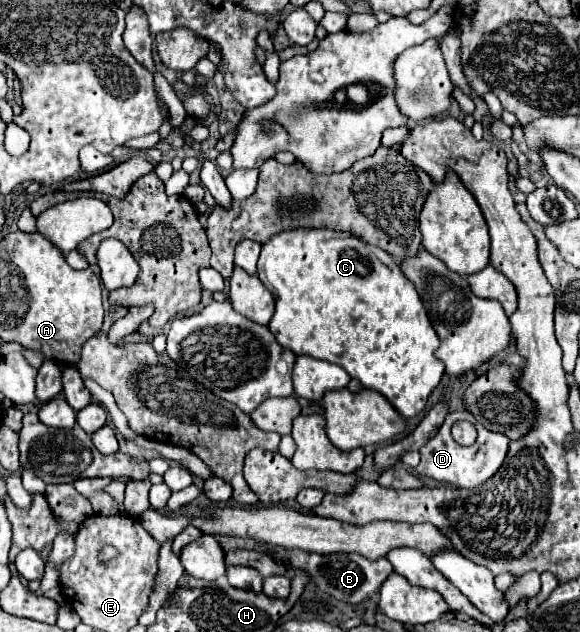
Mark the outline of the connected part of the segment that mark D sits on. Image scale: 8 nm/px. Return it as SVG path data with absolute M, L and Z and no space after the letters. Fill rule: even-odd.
M463 410L463 412L451 412L451 414L447 414L447 418L441 424L441 428L437 430L437 434L419 450L421 452L421 462L419 462L419 466L415 470L417 470L419 476L427 476L431 480L445 482L445 484L451 484L455 488L469 490L469 488L477 488L479 484L487 482L503 466L507 450L509 450L509 438L507 436L487 430L467 410ZM457 420L469 420L471 424L477 426L477 434L479 436L477 436L475 444L471 444L471 446L465 448L465 446L459 446L451 438L451 426Z

